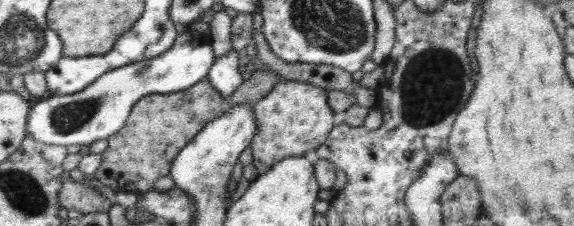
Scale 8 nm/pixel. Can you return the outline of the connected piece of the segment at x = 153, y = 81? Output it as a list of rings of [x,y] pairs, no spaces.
[[[188,29],[176,37],[175,45],[162,56],[135,61],[122,68],[104,73],[98,80],[83,88],[84,93],[46,97],[38,102],[29,118],[29,134],[52,145],[89,145],[98,139],[108,139],[120,131],[130,115],[130,109],[150,93],[182,92],[206,78],[215,60],[212,46],[201,42]]]

